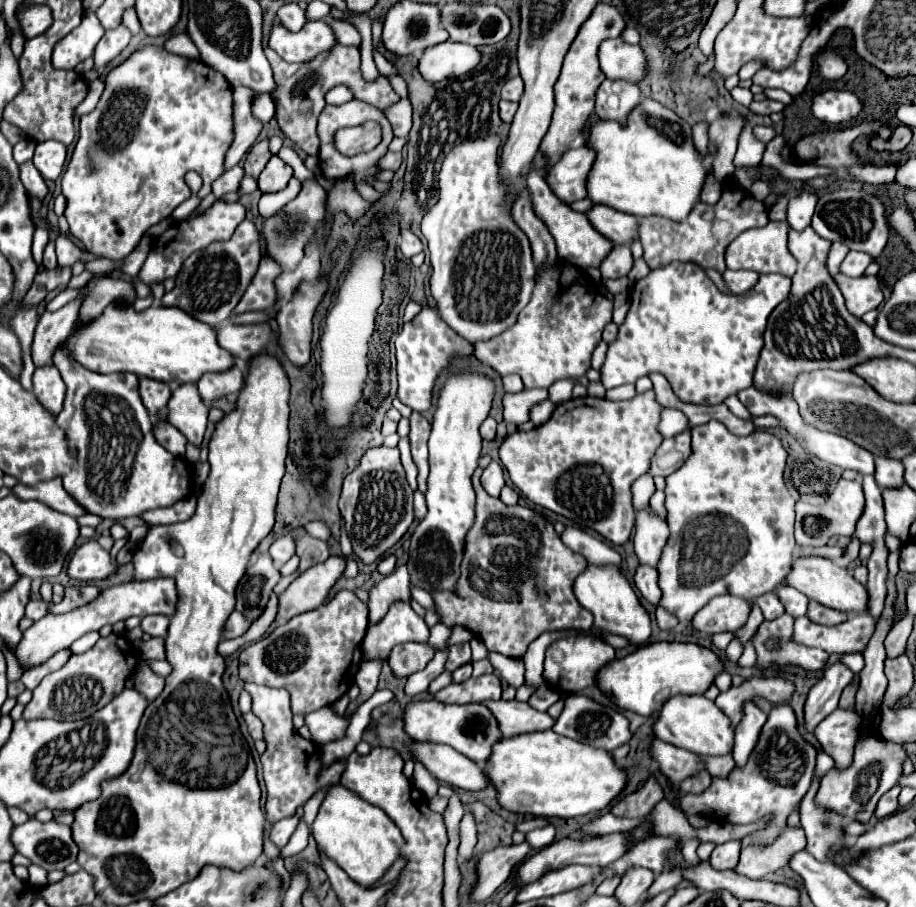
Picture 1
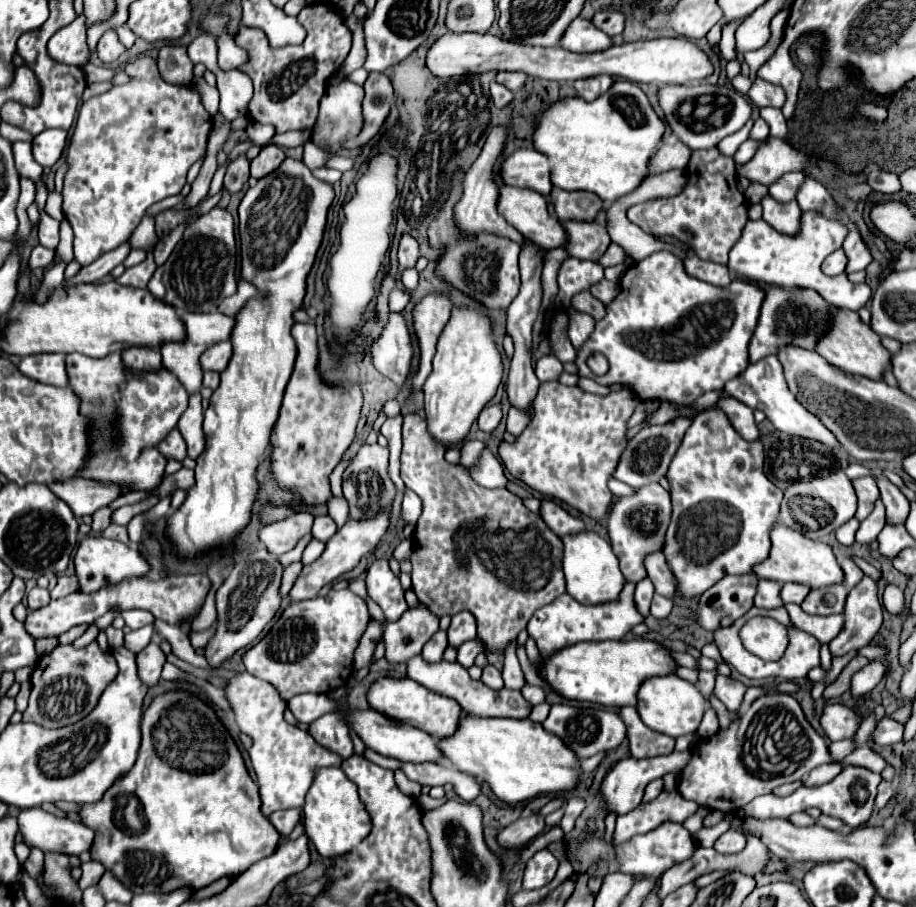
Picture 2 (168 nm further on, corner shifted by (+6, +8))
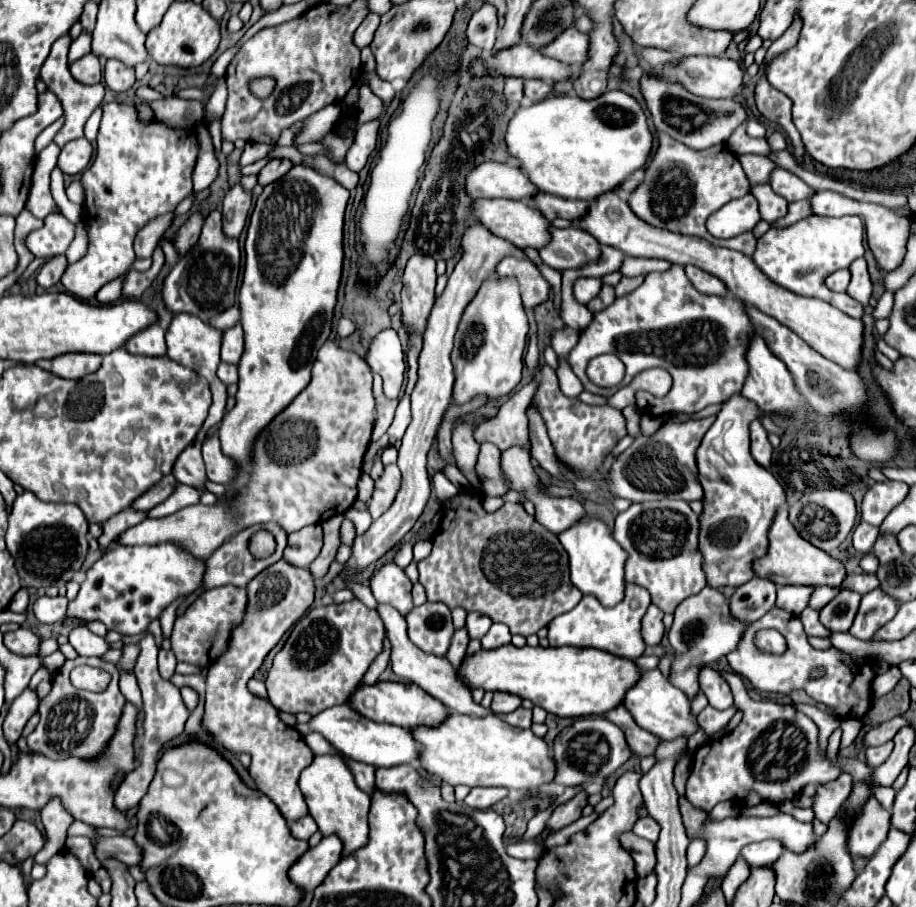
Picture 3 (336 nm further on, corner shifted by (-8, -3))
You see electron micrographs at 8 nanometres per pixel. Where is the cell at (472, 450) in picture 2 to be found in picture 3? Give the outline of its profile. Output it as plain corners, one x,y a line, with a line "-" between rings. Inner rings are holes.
460,424
460,426
454,428
454,432
452,432
452,446
454,446
454,462
456,462
456,468
472,484
472,480
476,478
474,466
476,466
476,460
478,460
480,444
474,440
472,426
470,424

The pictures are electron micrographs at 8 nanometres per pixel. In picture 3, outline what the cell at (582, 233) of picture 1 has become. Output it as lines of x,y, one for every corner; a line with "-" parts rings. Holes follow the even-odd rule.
478,200
474,204
474,216
478,222
486,224
486,228
506,240
512,240
518,248
536,248
542,250
544,246
550,244
552,234
550,234
550,226
552,222
544,218
542,212
538,212
538,208
522,202
522,200

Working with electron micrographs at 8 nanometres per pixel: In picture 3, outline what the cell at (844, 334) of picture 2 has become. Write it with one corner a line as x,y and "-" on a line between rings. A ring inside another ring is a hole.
608,192
608,196
602,196
600,200
592,202
592,208
588,210
588,218
584,216
584,220
580,220
580,228
592,232
592,236
596,236
596,240
600,240
600,244
620,248
622,252
626,252
626,256
662,258
662,260
668,260
672,264
682,264
682,266
692,264
692,266
702,268
704,272
718,276
726,284
726,288
730,290
732,296
744,300
746,304
758,308
760,312
776,318
780,324
794,330
818,354
822,354
824,358
832,360
834,364
838,364
846,370
852,370
852,372
858,370
860,354
862,354
862,346
864,346
864,322
846,316
844,312
840,312
838,308
830,306
824,300
798,296
798,294
774,284
756,268
752,258
736,252
736,250
712,246
708,240
702,240
696,236
680,236
680,234
674,234
668,230
654,228
654,226
646,224
644,220
640,220
628,208
628,204
622,198
618,198
618,194
614,194
614,192
612,194

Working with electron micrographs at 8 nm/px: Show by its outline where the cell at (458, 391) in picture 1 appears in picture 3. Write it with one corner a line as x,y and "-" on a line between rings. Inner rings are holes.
488,278
474,300
464,310
460,328
456,332
452,364
454,364
454,392
452,404
462,406
476,396
486,396
490,402
508,396
522,378
524,348
528,334
528,318
522,308
520,286
514,278

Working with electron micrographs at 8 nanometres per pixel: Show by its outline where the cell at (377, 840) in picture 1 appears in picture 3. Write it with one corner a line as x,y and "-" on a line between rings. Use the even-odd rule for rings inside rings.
314,756
314,762
300,774
300,790
304,790
310,816
316,820
320,832
324,836
336,834
342,840
342,856
350,856
352,852
368,844
370,796
358,788
350,768
344,760
340,760
340,756

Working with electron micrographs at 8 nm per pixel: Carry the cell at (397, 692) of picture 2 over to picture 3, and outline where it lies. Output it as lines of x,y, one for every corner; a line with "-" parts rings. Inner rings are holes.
376,682
374,686
358,688
350,696
350,700
352,700
352,706
362,716
368,716
370,720
376,720
376,722
396,724
396,726
402,726
408,730
418,728
418,726
436,728
436,726
440,726
440,722
444,722
450,716
448,708
440,700
436,700
434,696
424,692
420,686
406,684
406,682

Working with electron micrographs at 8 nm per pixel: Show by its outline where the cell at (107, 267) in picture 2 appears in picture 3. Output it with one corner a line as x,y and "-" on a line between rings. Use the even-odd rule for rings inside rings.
174,214
170,216
160,216
152,222
148,222
136,236
134,246
136,246
136,258
150,258
156,244
160,242
160,238
164,236
164,232
170,228

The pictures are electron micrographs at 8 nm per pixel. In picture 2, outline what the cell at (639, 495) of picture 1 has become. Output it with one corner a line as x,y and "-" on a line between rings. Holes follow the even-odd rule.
610,479
610,481
608,481
608,487
610,487
610,491
612,491
612,495
614,495
614,497
622,497
622,495
630,495
630,493
634,493
634,491
636,491
636,489
628,487
626,483
618,483
616,479

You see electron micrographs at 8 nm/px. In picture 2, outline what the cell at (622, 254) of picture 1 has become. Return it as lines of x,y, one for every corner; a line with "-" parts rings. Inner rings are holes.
560,221
566,229
566,251
578,259
596,261
610,245
610,235
596,221

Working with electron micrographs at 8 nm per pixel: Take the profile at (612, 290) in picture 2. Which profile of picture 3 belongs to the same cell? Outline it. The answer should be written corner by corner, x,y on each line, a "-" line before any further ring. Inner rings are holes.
624,276
622,282
616,286
616,296
626,296
626,294
630,294
632,290
636,290
636,288
642,284
642,280
644,280
644,276
638,276
638,278
628,278
628,276

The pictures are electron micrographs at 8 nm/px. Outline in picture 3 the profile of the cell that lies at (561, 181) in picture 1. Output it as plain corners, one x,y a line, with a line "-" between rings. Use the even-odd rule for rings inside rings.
484,162
466,178
466,190
474,198
512,198
532,200
538,188
530,182
520,166

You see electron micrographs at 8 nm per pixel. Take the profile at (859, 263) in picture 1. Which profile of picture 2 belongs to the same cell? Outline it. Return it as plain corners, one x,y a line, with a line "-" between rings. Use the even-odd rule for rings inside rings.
842,249
834,251
832,255
828,255
826,261
822,263
822,273
830,275
830,277
844,273
844,269
846,269
846,255
842,253

